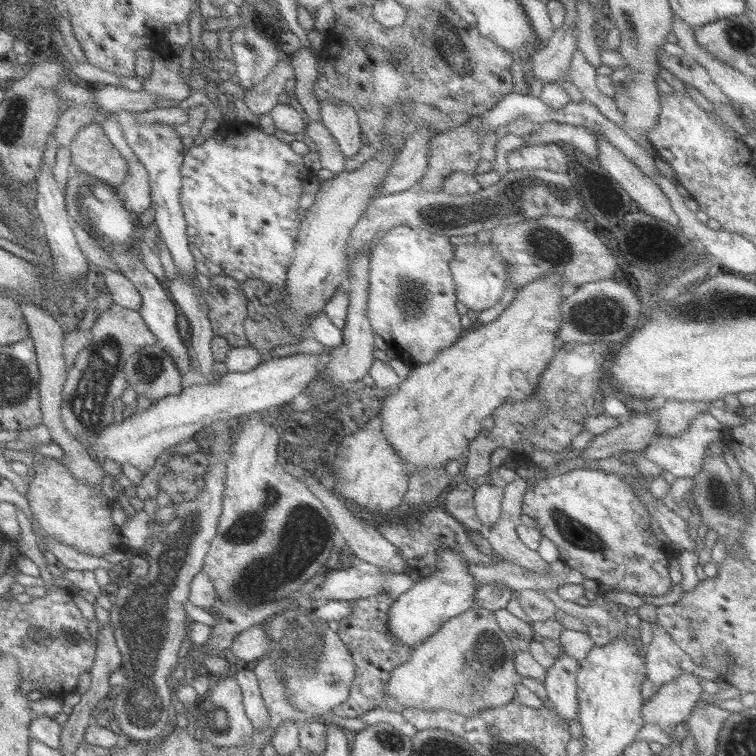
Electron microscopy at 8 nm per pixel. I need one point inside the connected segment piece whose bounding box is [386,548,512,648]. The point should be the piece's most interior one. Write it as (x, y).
(448, 591)

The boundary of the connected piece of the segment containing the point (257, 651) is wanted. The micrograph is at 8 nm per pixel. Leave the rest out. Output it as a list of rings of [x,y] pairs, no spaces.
[[[259,624],[242,630],[227,649],[233,658],[251,665],[268,649],[269,638]]]

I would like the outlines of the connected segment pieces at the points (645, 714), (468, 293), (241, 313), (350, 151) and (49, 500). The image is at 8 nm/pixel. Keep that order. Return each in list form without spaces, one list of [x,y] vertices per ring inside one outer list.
[[[681,674],[659,687],[655,695],[642,701],[640,714],[643,725],[655,724],[669,737],[670,743],[675,741],[675,726],[685,722],[704,693],[699,680],[694,674]]]
[[[474,242],[453,246],[453,261],[449,262],[449,274],[455,288],[456,300],[461,302],[467,310],[479,312],[491,308],[504,293],[507,280],[505,263],[493,253],[491,242],[484,245]]]
[[[226,274],[211,275],[209,288],[200,296],[206,304],[213,335],[223,338],[230,348],[249,347],[243,334],[246,300],[240,284]]]
[[[321,101],[319,120],[337,143],[343,158],[351,158],[360,149],[361,131],[355,111],[345,103]]]
[[[46,457],[43,465],[33,464],[35,475],[27,480],[25,498],[33,518],[47,537],[87,556],[97,558],[122,549],[117,526],[110,519],[110,502],[103,492],[77,483],[58,459]]]

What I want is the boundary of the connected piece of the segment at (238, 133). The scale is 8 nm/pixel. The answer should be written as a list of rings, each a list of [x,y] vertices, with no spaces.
[[[238,122],[235,129],[228,135],[229,138],[222,139],[219,135],[205,139],[202,144],[194,145],[189,149],[182,150],[182,163],[180,166],[181,186],[179,192],[179,204],[186,224],[186,234],[189,244],[193,244],[199,250],[205,259],[214,265],[219,265],[221,269],[227,272],[238,270],[242,272],[247,279],[257,280],[275,286],[284,296],[285,292],[285,272],[291,264],[291,258],[297,242],[297,234],[301,224],[301,215],[298,215],[298,200],[301,195],[301,182],[310,180],[312,173],[309,168],[303,165],[302,156],[291,151],[288,143],[282,142],[281,138],[276,138],[273,134],[266,134],[265,130],[257,129],[258,126],[251,126]]]

